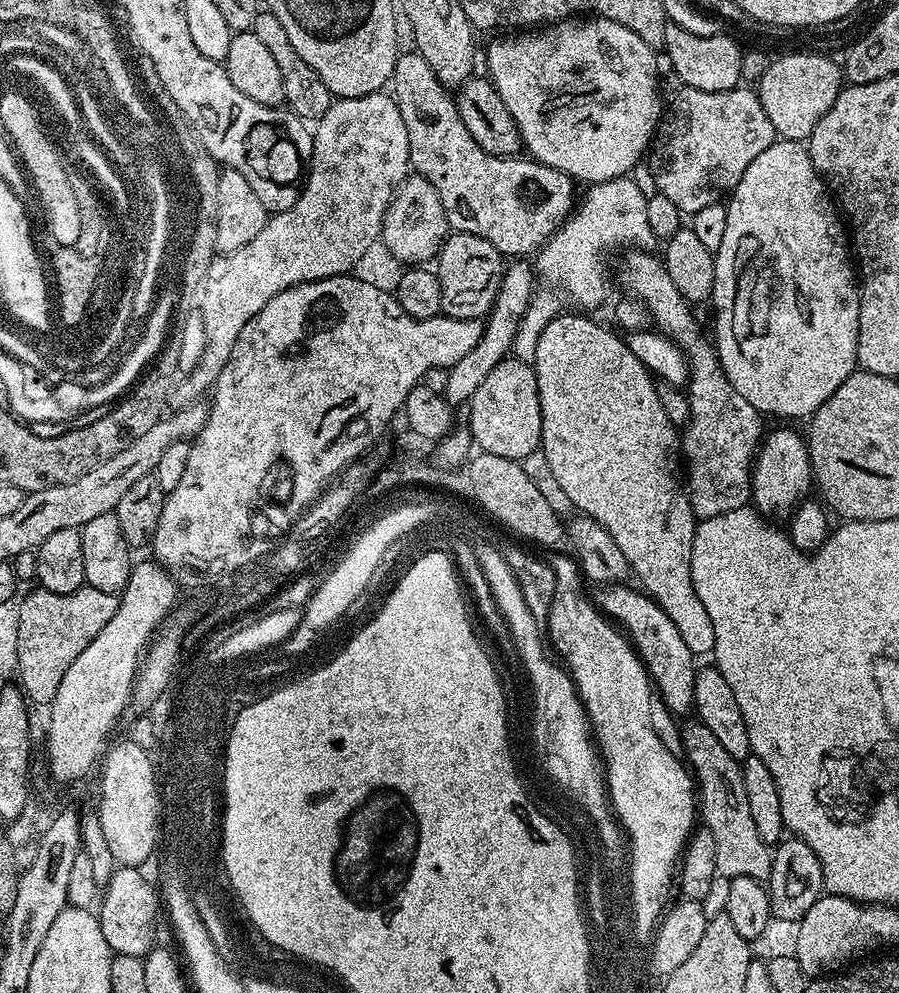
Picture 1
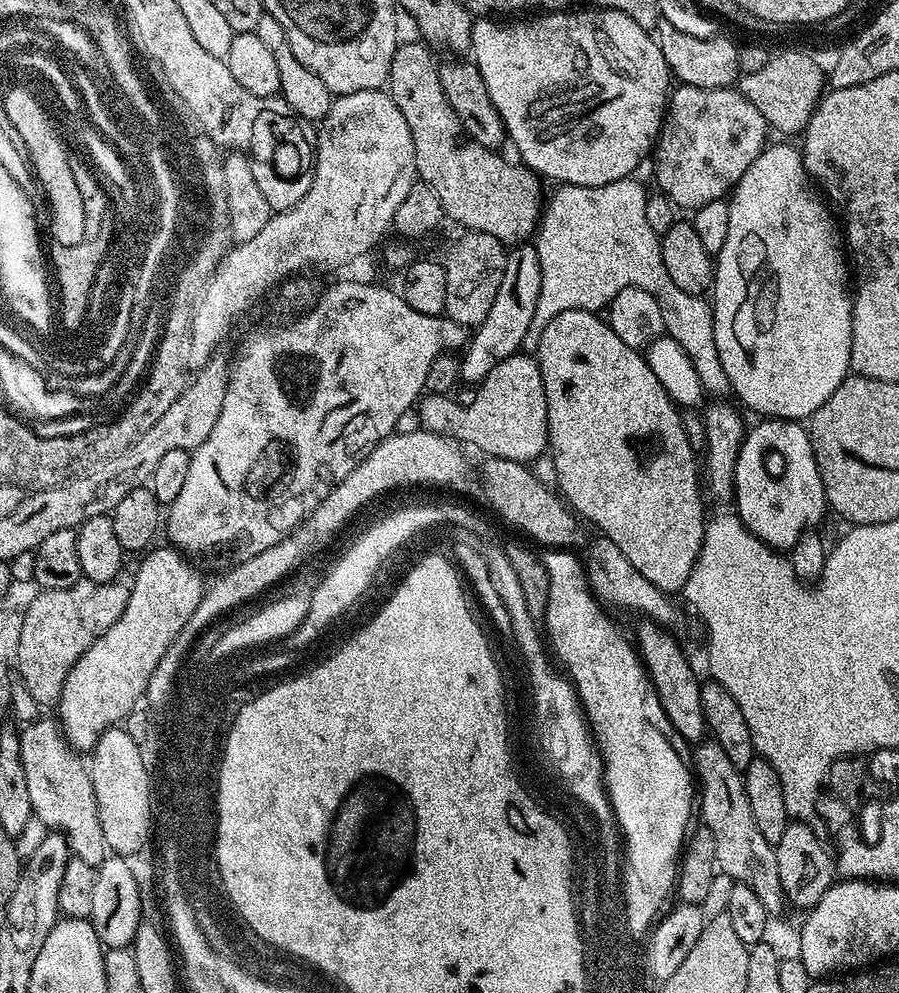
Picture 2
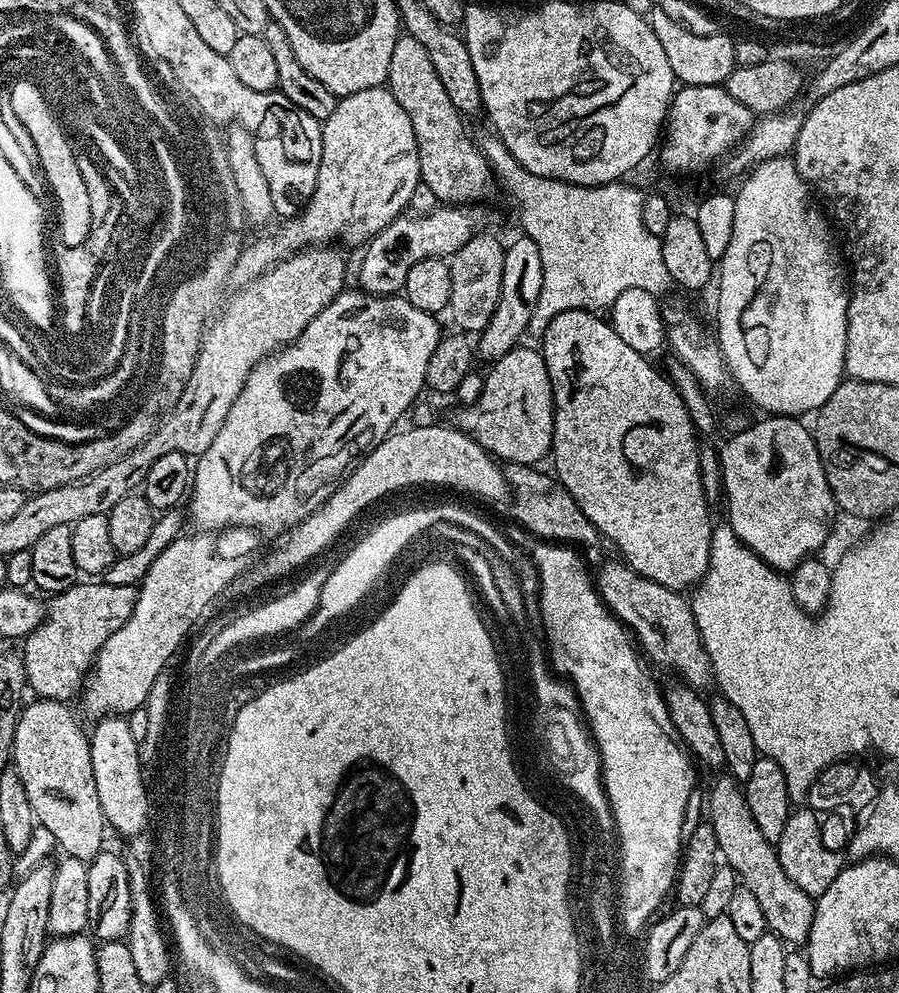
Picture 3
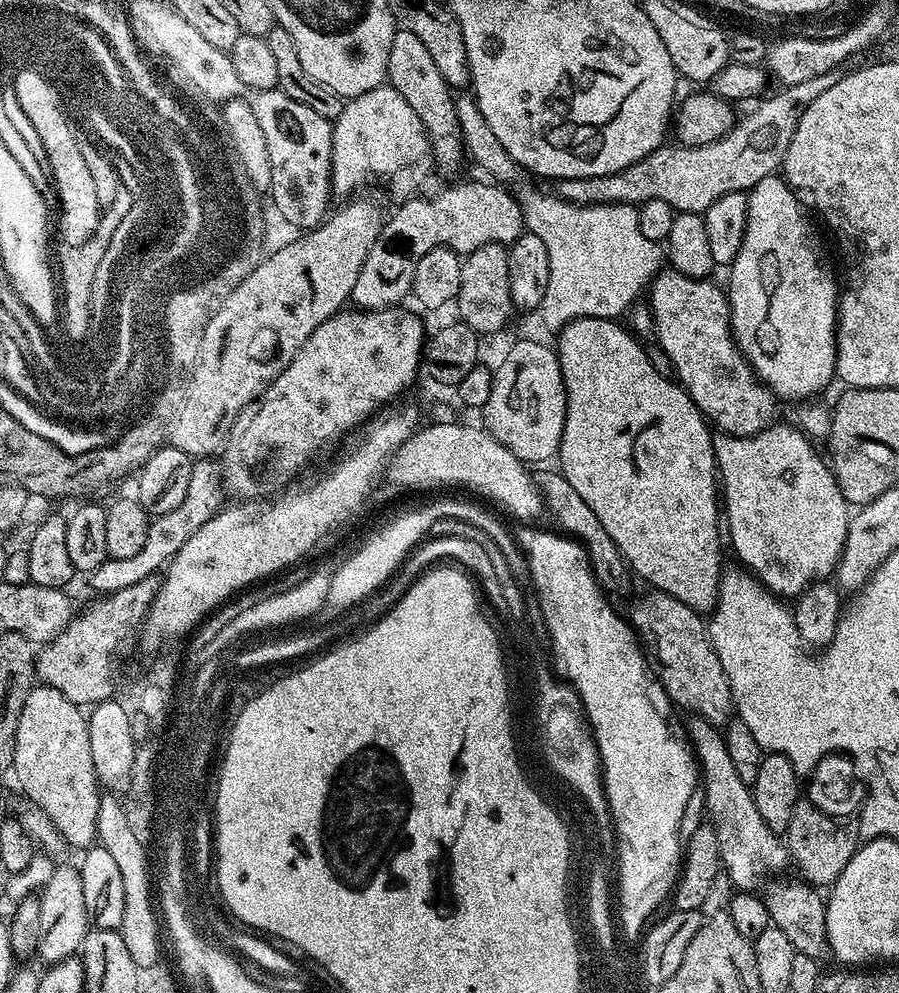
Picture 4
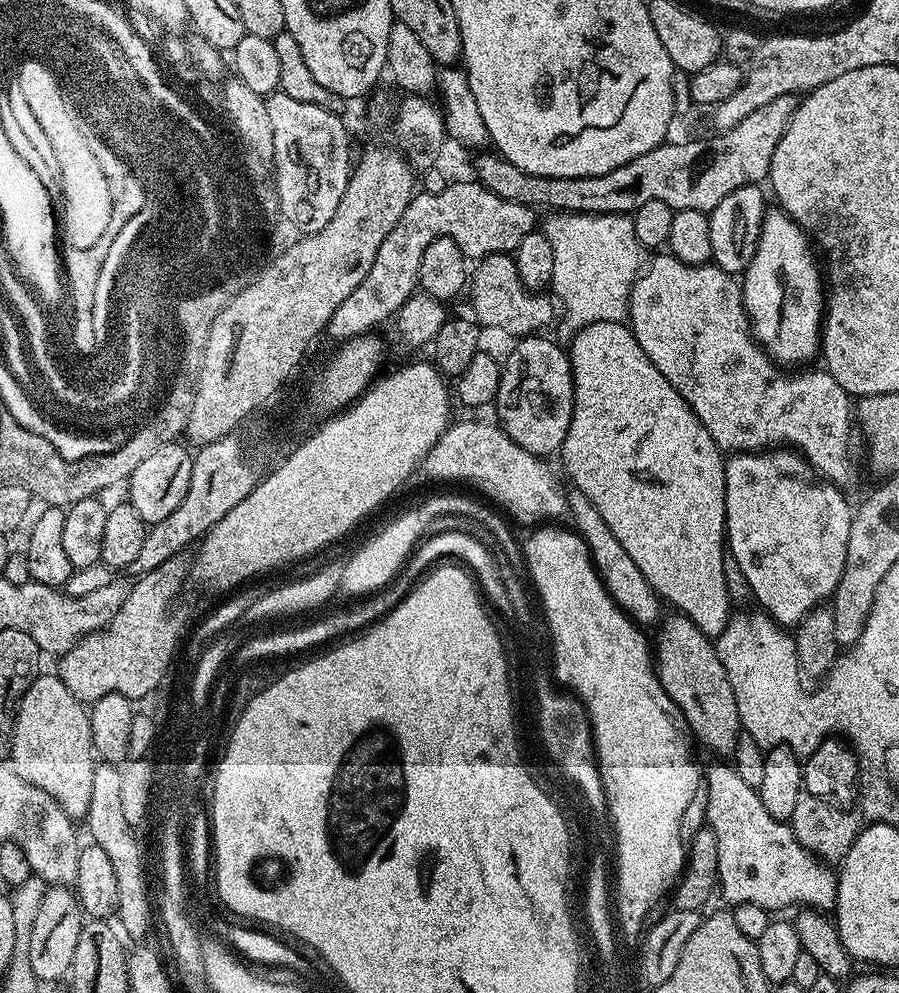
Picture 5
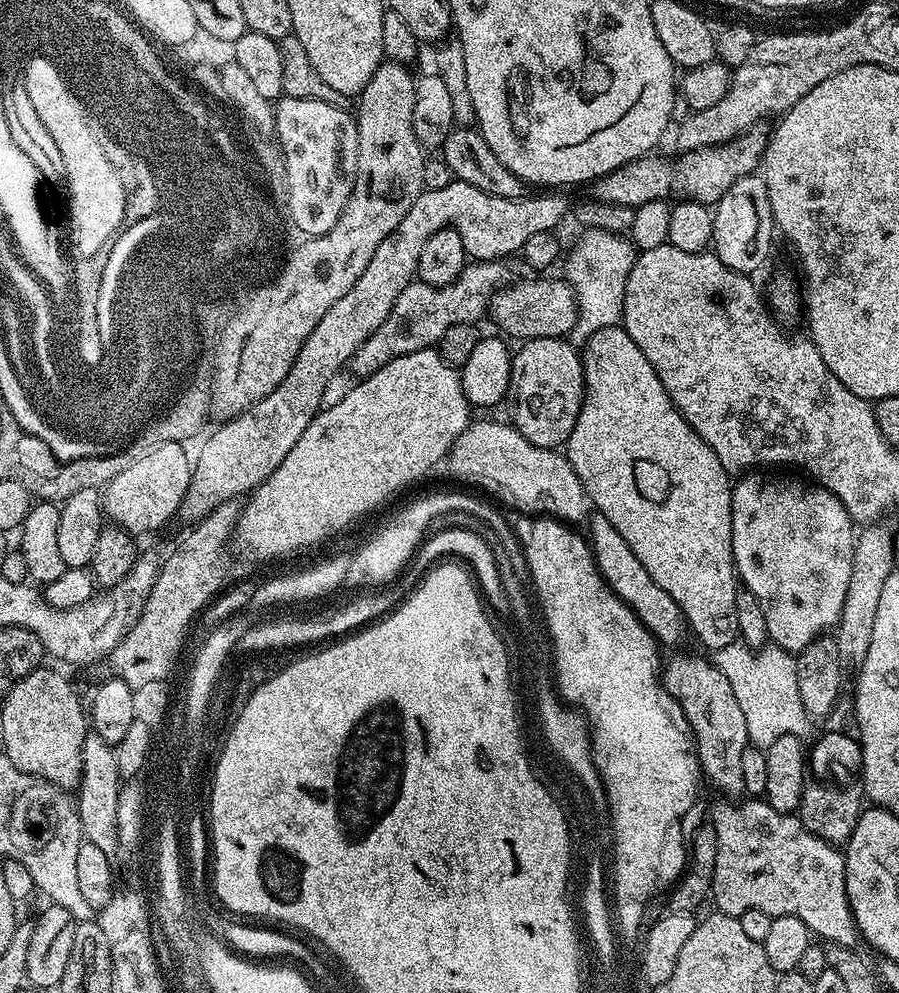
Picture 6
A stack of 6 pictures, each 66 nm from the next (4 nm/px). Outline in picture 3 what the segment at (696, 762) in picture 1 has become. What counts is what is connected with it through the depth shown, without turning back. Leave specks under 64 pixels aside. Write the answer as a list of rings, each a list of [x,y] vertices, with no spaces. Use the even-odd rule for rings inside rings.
[[[727,774],[721,776],[715,780],[708,796],[708,820],[714,826],[721,859],[736,872],[741,885],[758,898],[768,931],[780,937],[785,945],[807,945],[814,922],[816,900],[808,896],[806,890],[798,890],[798,886],[794,886],[794,882],[786,878],[786,870],[782,870],[775,845],[763,837],[762,830],[759,830],[750,814],[741,785]]]

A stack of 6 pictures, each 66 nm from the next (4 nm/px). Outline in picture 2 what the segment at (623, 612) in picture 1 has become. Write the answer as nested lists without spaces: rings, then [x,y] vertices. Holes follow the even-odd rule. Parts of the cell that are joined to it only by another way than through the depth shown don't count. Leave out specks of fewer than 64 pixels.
[[[651,622],[641,623],[636,632],[635,643],[638,645],[638,655],[648,674],[654,693],[654,699],[662,702],[662,710],[666,710],[666,718],[670,718],[670,726],[682,734],[689,742],[700,742],[708,732],[708,723],[702,714],[701,677],[696,677],[692,664],[686,653],[680,649],[680,644],[671,636],[667,627]]]

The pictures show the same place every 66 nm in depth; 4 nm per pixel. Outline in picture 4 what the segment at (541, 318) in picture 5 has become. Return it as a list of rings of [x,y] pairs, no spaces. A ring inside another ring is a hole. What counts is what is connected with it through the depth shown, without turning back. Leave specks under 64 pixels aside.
[[[505,245],[478,246],[478,250],[467,253],[461,259],[460,265],[462,286],[458,286],[458,294],[454,301],[454,308],[460,311],[459,319],[479,334],[498,331],[511,318],[512,312],[514,313]]]

